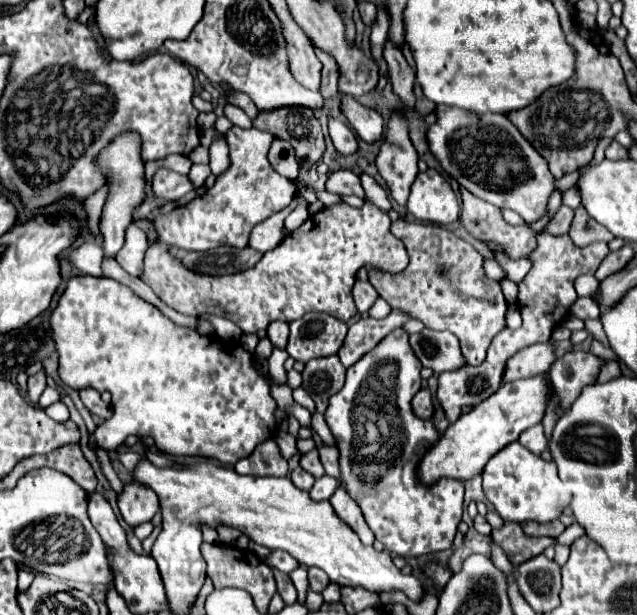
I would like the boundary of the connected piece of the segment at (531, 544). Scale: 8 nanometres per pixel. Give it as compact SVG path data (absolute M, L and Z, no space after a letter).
M505 522L505 526L501 530L493 530L491 536L515 566L541 554L547 546L555 544L555 538L527 536L517 522Z

